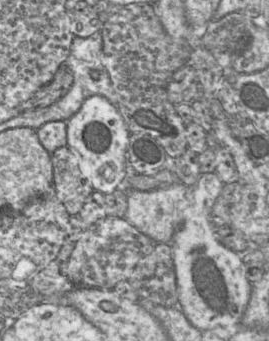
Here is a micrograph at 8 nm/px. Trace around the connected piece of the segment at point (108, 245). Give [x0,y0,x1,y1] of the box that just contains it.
[67,216,156,289]

